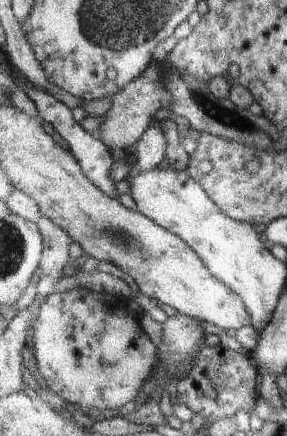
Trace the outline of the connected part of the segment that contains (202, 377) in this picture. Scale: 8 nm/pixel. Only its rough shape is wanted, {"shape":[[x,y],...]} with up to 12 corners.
{"shape":[[204,347],[178,396],[215,420],[255,410],[252,357]]}

